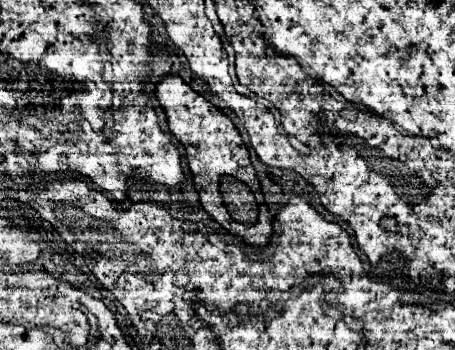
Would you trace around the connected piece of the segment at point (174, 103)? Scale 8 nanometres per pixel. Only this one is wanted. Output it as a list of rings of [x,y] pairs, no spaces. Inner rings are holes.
[[[174,74],[164,76],[156,84],[156,92],[154,94],[156,94],[160,106],[164,108],[166,118],[168,118],[168,130],[186,148],[186,160],[188,160],[190,172],[194,176],[194,188],[200,194],[202,208],[218,224],[222,224],[230,234],[242,236],[244,242],[248,242],[252,246],[266,246],[272,230],[258,230],[258,228],[272,228],[272,216],[270,216],[270,212],[266,208],[264,208],[264,220],[260,216],[256,216],[256,222],[254,224],[240,224],[240,222],[232,220],[232,216],[228,212],[228,208],[234,210],[234,206],[242,206],[242,204],[254,202],[254,196],[256,196],[258,202],[262,202],[260,182],[256,178],[254,166],[252,166],[250,156],[248,156],[248,150],[246,150],[246,146],[244,146],[244,142],[240,138],[240,132],[236,130],[236,126],[232,124],[232,120],[228,116],[224,116],[204,96],[200,96],[198,92],[194,92],[180,76],[174,76]],[[224,174],[228,174],[228,178]],[[220,176],[224,176],[224,178],[220,180]],[[230,176],[234,176],[234,178],[230,178]]]

